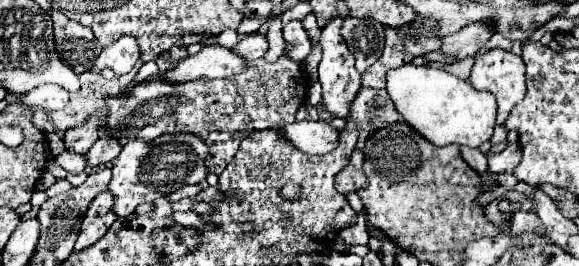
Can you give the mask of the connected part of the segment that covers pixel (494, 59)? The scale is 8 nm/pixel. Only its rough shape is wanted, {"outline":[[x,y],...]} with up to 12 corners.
{"outline":[[491,49],[469,83],[497,97],[497,123],[525,97],[525,63]]}

